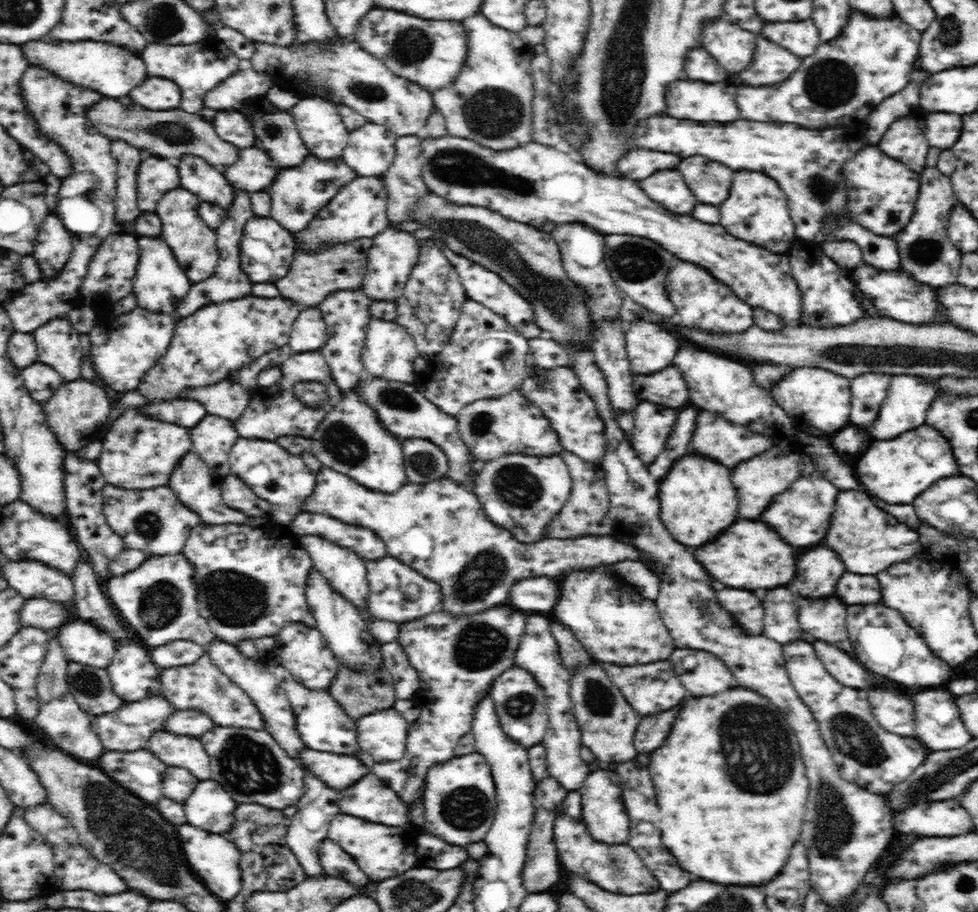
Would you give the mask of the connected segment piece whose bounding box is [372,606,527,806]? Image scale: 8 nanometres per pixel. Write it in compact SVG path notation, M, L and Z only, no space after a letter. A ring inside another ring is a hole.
M498 606L498 610L490 608L471 614L451 614L440 608L425 617L400 624L397 640L421 680L413 700L421 714L410 724L402 760L375 763L372 774L388 788L396 790L408 806L416 798L423 798L428 769L455 757L454 748L464 734L471 733L474 710L490 692L494 679L516 666L515 654L525 633L526 621L526 614L520 610Z

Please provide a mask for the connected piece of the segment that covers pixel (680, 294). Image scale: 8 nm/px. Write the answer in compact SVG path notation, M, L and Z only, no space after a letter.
M681 261L667 272L665 277L666 294L676 308L673 316L676 323L690 325L710 333L743 333L756 321L753 308L745 304L734 291L712 276L707 269L687 261Z

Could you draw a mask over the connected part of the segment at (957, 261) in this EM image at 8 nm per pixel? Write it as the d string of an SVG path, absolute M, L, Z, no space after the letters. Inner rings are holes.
M926 168L919 178L922 180L922 192L918 190L918 202L914 204L914 212L908 224L894 236L894 240L901 257L900 270L915 281L940 288L956 283L961 271L962 252L950 241L946 226L950 212L958 200L950 178L940 174L936 168Z

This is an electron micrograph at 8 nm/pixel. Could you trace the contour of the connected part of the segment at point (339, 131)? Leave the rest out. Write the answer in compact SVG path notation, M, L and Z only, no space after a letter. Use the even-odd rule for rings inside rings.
M304 98L289 112L296 120L302 141L314 156L322 160L342 156L348 130L337 106L320 98Z

